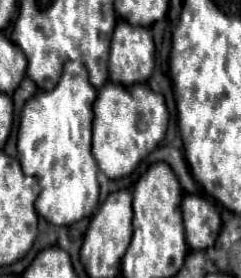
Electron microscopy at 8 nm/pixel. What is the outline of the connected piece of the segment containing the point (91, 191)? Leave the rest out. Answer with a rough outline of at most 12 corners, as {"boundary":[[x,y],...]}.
{"boundary":[[80,60],[22,110],[18,160],[56,226],[92,216],[98,92]]}

